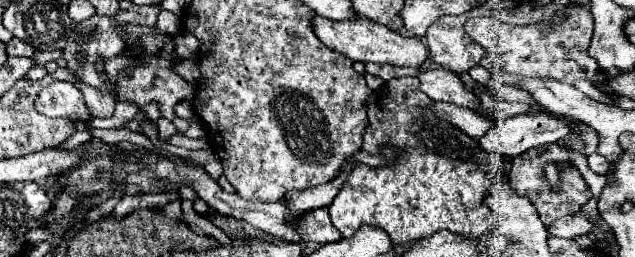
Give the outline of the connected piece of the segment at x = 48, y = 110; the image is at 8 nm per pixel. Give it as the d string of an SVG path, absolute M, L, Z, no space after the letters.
M54 81L52 85L44 87L36 99L36 109L48 117L90 119L82 93L72 83L64 81Z

